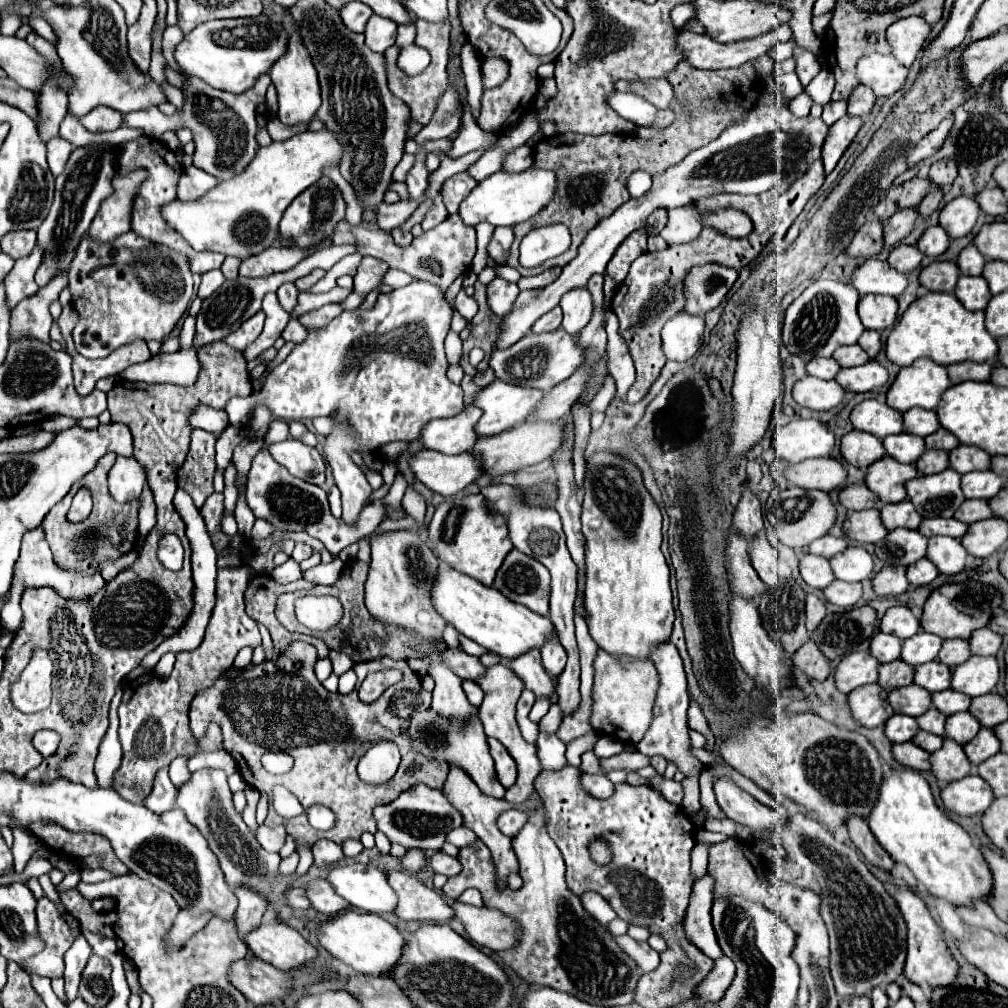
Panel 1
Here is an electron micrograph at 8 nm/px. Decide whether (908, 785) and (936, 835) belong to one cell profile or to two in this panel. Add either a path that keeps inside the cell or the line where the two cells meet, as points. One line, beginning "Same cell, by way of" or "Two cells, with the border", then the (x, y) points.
Same cell, by way of (913, 810)

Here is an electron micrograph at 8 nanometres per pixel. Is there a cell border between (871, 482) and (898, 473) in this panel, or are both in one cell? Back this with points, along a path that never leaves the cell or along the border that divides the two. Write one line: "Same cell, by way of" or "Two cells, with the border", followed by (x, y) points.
Same cell, by way of (883, 486)

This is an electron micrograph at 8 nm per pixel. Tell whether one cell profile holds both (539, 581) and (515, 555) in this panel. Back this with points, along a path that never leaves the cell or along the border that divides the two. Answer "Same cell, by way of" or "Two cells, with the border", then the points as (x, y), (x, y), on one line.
Same cell, by way of (526, 569)

